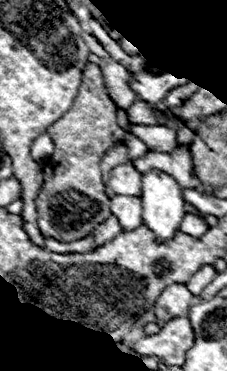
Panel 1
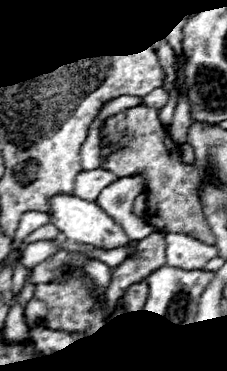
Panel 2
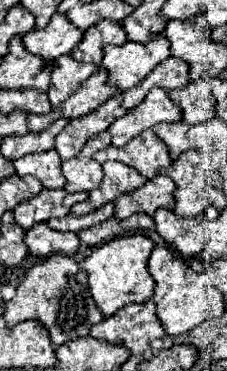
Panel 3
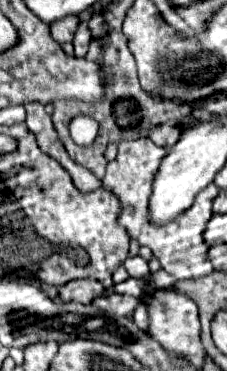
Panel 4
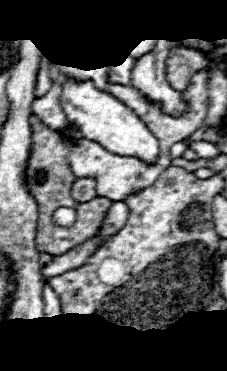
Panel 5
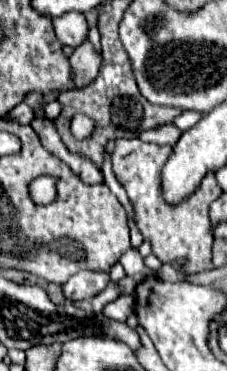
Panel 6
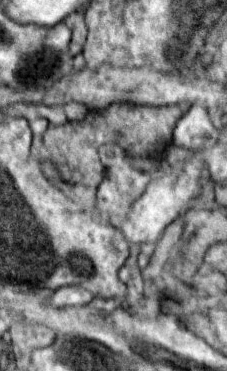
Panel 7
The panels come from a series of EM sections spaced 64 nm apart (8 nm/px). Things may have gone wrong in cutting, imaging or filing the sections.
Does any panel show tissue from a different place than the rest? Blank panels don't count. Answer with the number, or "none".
3

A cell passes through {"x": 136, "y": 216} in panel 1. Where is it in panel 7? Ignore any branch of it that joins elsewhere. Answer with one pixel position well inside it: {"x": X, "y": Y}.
{"x": 114, "y": 206}

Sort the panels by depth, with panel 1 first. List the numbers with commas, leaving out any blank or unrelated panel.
1, 2, 7, 5, 4, 6

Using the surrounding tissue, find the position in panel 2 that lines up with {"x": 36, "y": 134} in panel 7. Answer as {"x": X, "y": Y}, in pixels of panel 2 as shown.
{"x": 147, "y": 99}

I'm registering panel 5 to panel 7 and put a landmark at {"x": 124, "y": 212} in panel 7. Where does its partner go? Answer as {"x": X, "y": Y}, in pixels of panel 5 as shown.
{"x": 139, "y": 174}

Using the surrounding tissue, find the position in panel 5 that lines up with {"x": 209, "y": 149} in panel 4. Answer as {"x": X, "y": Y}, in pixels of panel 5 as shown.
{"x": 72, "y": 92}

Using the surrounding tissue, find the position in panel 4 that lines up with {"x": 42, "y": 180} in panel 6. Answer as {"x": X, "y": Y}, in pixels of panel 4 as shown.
{"x": 42, "y": 180}

